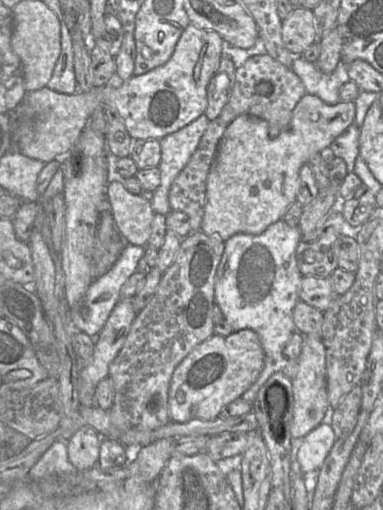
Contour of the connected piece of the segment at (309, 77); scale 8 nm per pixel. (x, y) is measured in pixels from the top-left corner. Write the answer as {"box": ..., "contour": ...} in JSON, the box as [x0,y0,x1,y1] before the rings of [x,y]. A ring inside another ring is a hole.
{"box":[291,56,350,105],"contour":[[[296,56],[291,70],[302,80],[307,94],[315,95],[329,105],[340,102],[339,90],[350,80],[346,65],[340,61],[332,73],[323,73],[315,63]]]}

